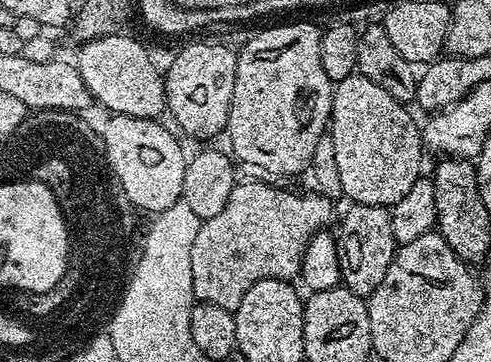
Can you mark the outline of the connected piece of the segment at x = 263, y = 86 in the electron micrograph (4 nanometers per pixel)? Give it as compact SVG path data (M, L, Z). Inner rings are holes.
M284 22L281 26L268 26L265 30L260 30L244 47L239 47L236 55L236 75L234 76L234 96L230 100L230 116L226 127L226 139L232 145L231 153L237 159L241 158L248 166L257 166L260 170L265 170L268 174L300 174L309 169L314 156L314 147L318 140L329 129L332 116L332 91L334 83L326 76L326 71L322 68L322 48L320 47L321 27L316 27L312 22Z

